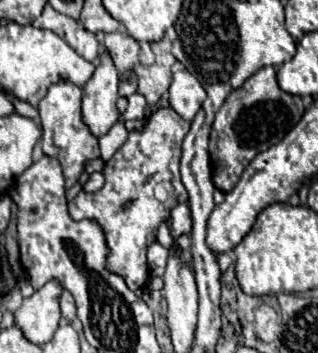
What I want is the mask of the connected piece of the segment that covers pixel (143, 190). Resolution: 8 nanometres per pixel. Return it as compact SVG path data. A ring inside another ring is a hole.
M173 108L153 112L147 118L143 132L131 132L127 142L105 164L105 186L99 192L79 192L69 202L69 216L73 220L93 220L101 226L109 248L105 268L121 276L135 294L141 294L149 282L147 248L155 240L157 226L169 218L169 208L173 208L173 204L187 202L187 190L181 182L179 166L181 144L189 128L191 124ZM159 186L163 186L165 192L171 192L169 198L161 200L155 194Z

